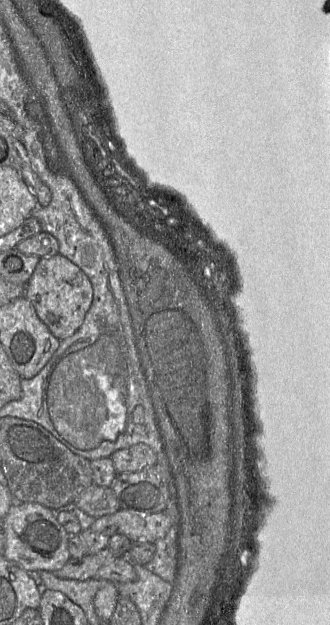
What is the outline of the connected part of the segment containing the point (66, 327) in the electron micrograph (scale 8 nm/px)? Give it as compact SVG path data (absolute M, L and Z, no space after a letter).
M57 253L40 257L23 295L32 303L38 317L59 340L73 335L82 325L93 301L93 287L82 269L65 256Z

